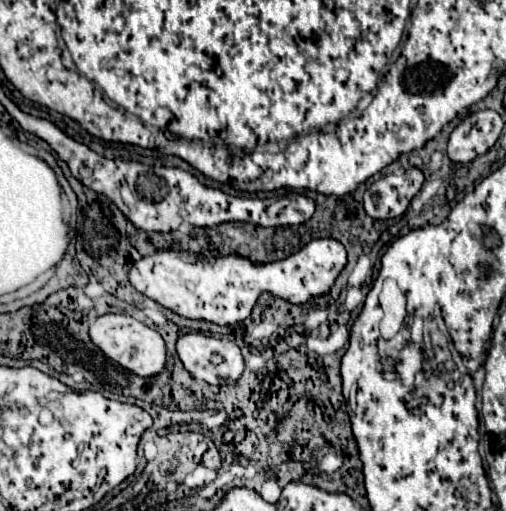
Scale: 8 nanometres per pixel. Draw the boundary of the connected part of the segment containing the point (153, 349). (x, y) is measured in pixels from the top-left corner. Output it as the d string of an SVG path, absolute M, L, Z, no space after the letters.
M102 315L90 325L90 339L102 349L106 357L120 363L124 369L132 371L134 375L152 378L158 375L166 365L166 345L158 331L146 327L144 323L132 319L130 315Z

